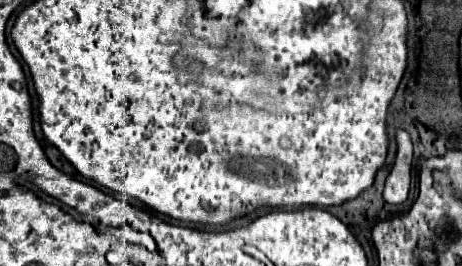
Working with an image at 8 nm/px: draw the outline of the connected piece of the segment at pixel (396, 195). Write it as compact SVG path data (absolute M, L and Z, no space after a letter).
M397 131L397 157L383 191L383 197L387 203L399 205L407 199L409 187L411 187L411 165L413 165L411 137L405 131Z

